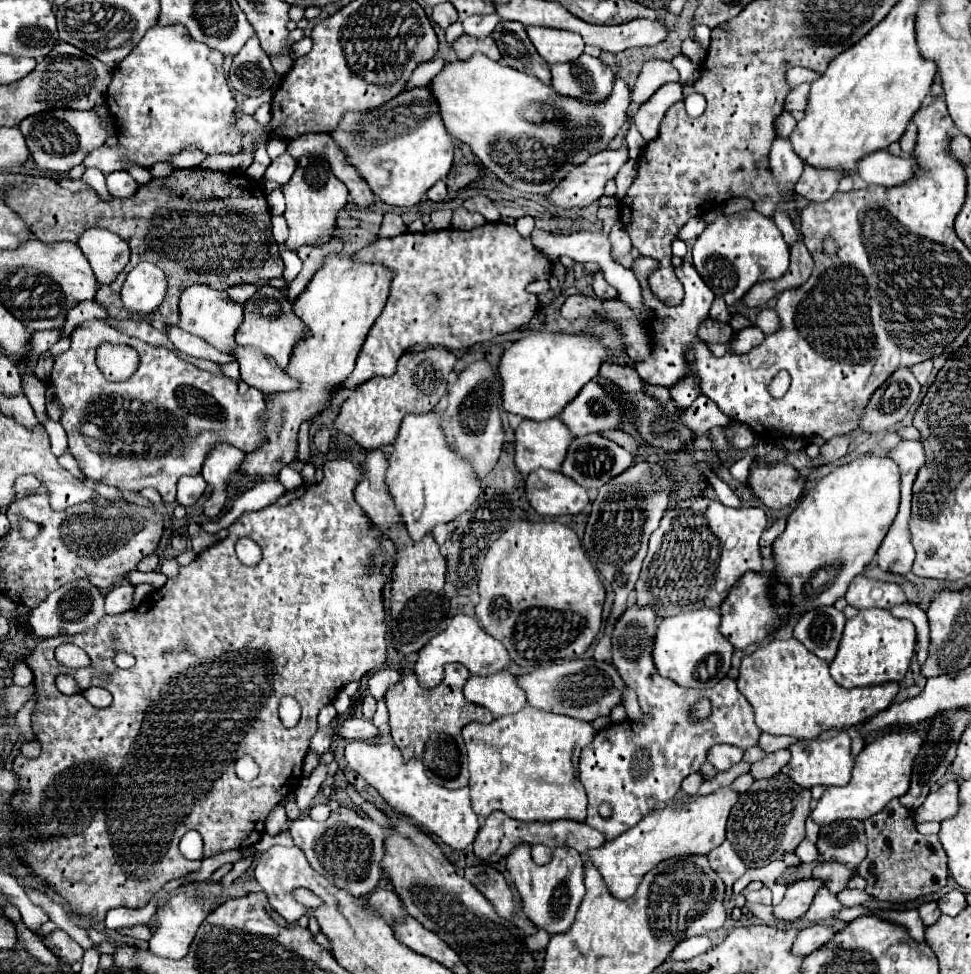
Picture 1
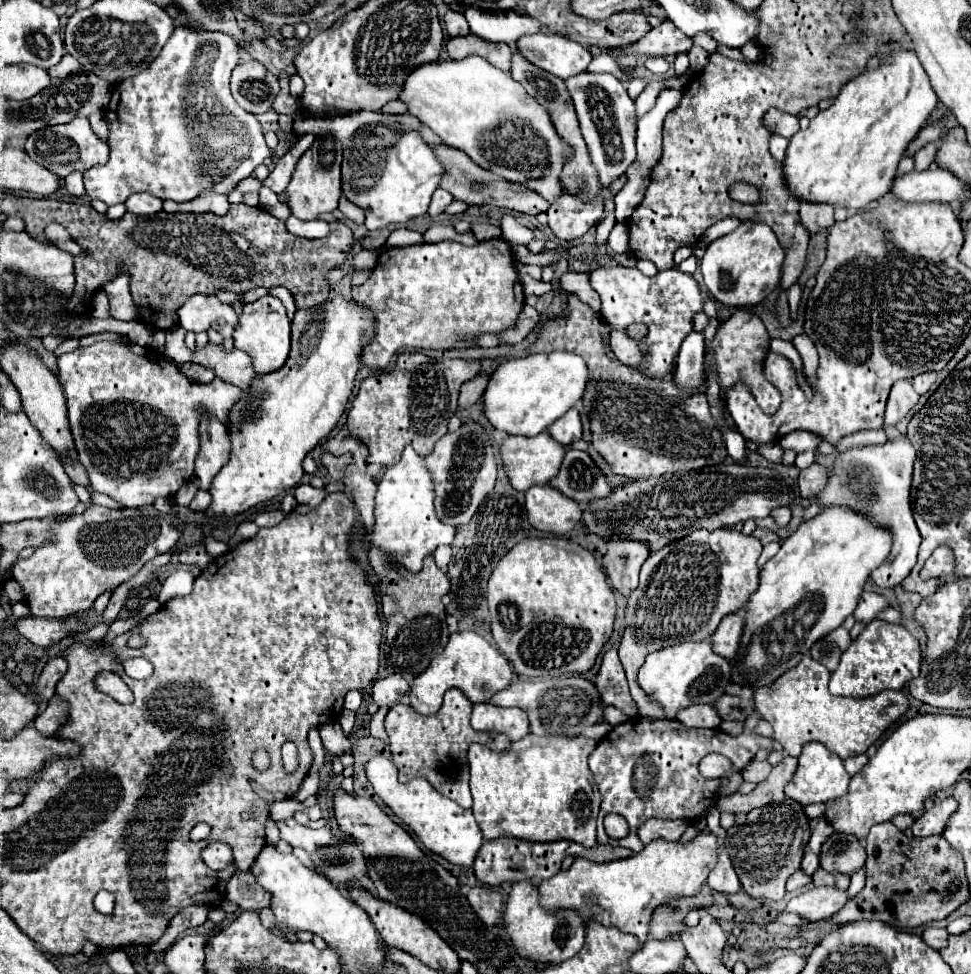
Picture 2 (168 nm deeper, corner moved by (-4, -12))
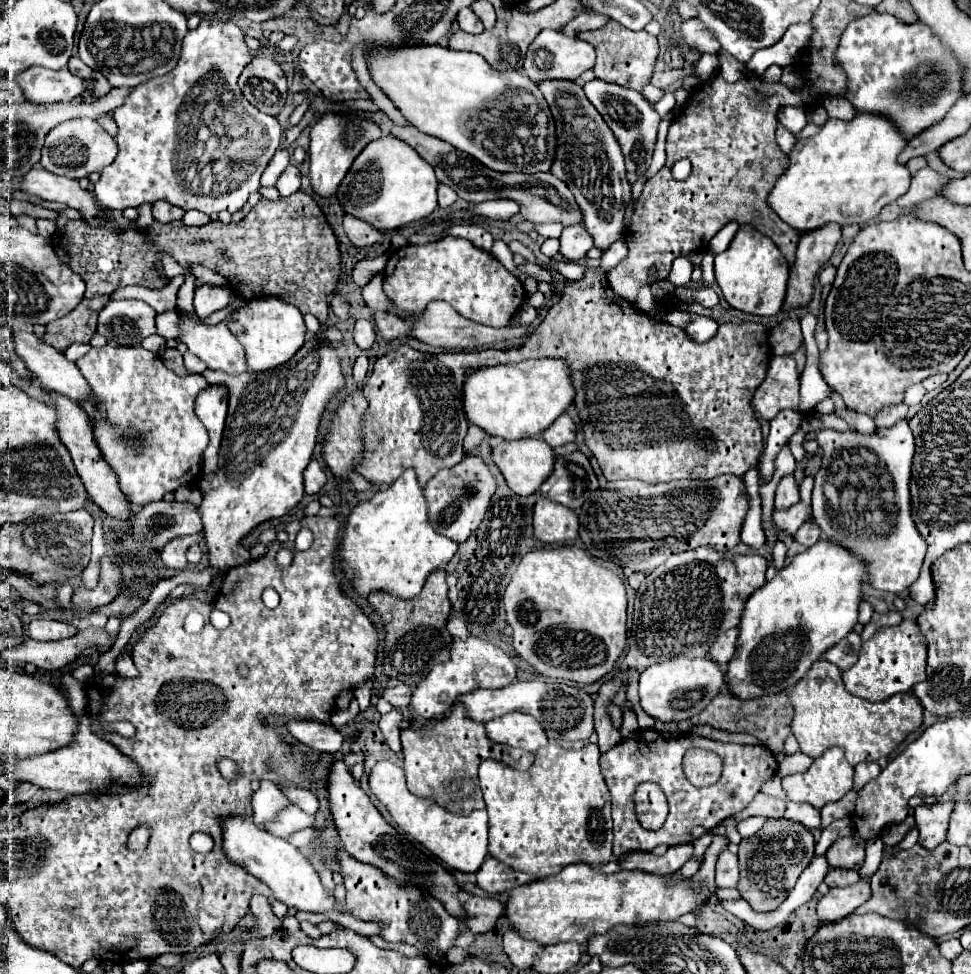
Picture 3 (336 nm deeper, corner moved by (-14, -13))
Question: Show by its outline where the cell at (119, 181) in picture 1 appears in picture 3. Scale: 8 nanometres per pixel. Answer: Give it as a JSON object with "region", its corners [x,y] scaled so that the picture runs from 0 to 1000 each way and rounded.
{"region":[[[163,205],[157,209],[157,220],[163,228],[177,228],[177,226],[185,226],[189,216],[187,214],[181,214],[169,205]]]}

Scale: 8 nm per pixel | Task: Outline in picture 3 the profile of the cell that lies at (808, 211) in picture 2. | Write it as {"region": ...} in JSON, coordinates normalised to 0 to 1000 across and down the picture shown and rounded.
{"region":[[[851,230],[847,234],[832,236],[824,242],[820,257],[820,273],[814,277],[807,318],[822,316],[834,310],[838,300],[836,290],[847,271],[853,269],[853,265],[857,263],[865,242],[867,242],[865,230]]]}

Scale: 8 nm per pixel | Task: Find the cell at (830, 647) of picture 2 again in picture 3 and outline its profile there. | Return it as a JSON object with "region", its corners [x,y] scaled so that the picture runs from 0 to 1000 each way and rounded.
{"region":[[[875,649],[865,661],[857,663],[849,676],[857,682],[861,682],[867,690],[871,690],[875,684],[882,682],[884,678],[884,671],[886,671],[886,663],[888,663],[888,657],[886,657],[886,651],[882,649]]]}

